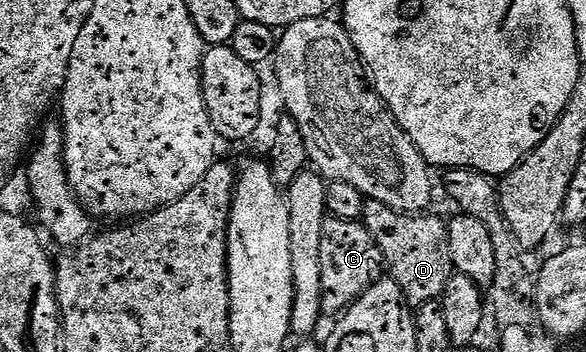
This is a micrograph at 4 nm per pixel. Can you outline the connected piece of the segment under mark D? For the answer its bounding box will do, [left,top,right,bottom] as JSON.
[361,201,453,307]

